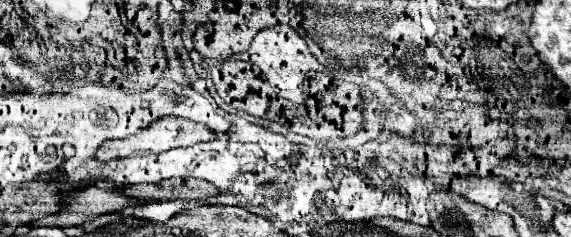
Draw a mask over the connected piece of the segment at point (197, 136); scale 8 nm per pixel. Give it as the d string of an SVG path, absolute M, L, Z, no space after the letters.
M170 115L170 117L162 117L162 119L154 121L148 129L144 129L144 131L140 131L140 133L136 133L136 135L130 135L130 137L126 137L126 139L118 139L118 141L106 141L106 143L98 149L96 155L98 155L100 161L108 161L108 159L114 159L114 157L162 153L162 151L168 151L168 149L172 149L172 147L192 147L192 145L196 145L196 143L214 141L214 139L216 139L216 133L214 133L210 127Z

